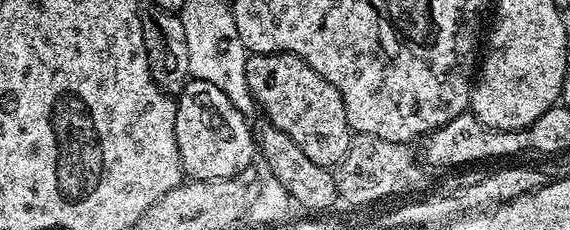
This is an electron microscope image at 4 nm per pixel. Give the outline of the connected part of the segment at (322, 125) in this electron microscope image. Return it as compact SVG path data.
M257 52L246 62L246 86L256 100L263 119L269 120L282 134L294 138L298 150L318 162L318 166L332 170L343 160L353 138L352 127L346 118L342 94L326 78L322 78L302 58L289 52Z

